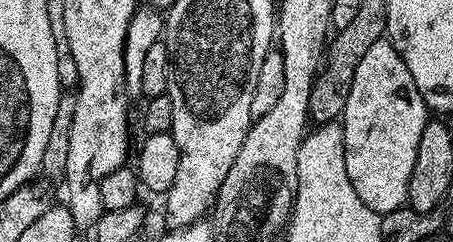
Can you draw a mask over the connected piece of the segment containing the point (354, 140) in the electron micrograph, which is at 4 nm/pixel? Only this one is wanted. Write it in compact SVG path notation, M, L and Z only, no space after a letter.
M382 38L371 46L371 49L368 50L363 56L363 61L359 62L359 65L356 66L355 77L353 82L351 82L350 92L353 94L353 101L359 101L363 97L365 101L365 91L379 91L383 89L385 91L385 123L343 123L343 130L345 133L345 164L347 165L347 177L351 181L351 185L355 189L355 193L359 197L359 201L363 201L363 205L367 205L372 211L377 212L378 215L383 216L387 213L391 213L395 209L406 206L407 200L409 198L409 182L411 181L411 169L415 169L415 153L419 153L419 137L423 137L423 129L427 122L427 108L423 97L419 93L419 89L415 85L415 77L411 77L411 69L407 69L405 64L405 58L402 57L400 51L393 46L392 42L388 38Z

